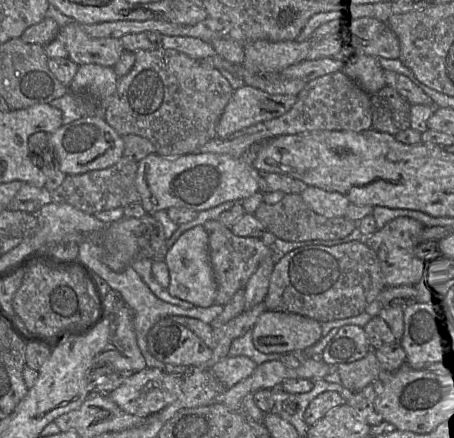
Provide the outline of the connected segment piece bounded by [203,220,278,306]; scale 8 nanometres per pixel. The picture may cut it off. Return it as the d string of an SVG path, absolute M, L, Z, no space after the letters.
M208 220L203 224L203 227L208 234L210 263L217 282L215 303L225 306L238 290L246 287L250 277L255 273L260 263L266 257L277 257L278 253L274 249L266 246L260 238L236 236L230 227L224 226L219 220Z

